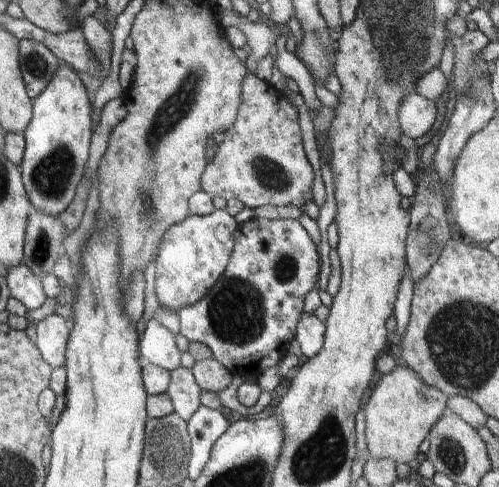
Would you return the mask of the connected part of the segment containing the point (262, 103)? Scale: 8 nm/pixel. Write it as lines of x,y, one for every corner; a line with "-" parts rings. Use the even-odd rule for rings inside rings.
248,72
241,83
241,104
233,126
223,134
225,139
219,145
219,152
207,161
201,177
202,190
213,198
238,198
244,206
251,208
261,205
280,207
295,207
302,213
305,204
313,201
312,182
314,181
313,167
307,160
303,150
301,129
299,128
298,110
283,95
280,89
269,82
261,80
254,73

